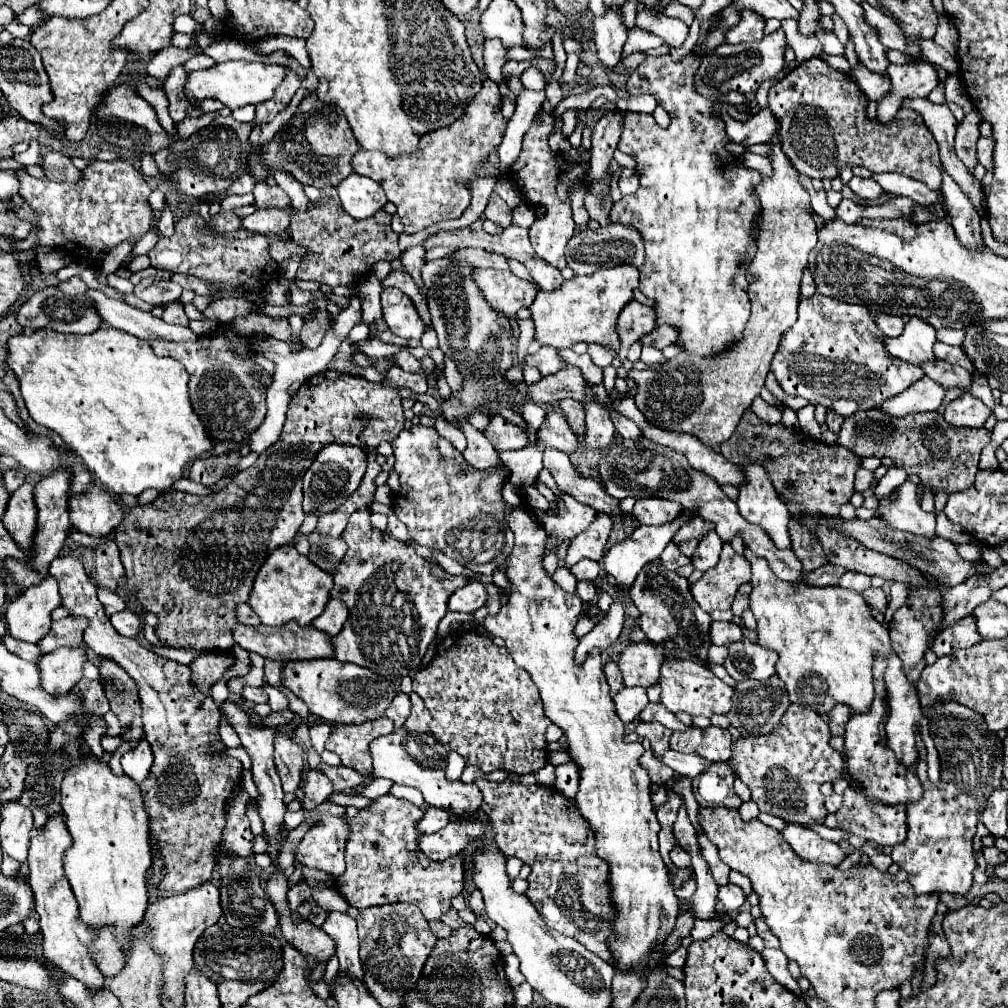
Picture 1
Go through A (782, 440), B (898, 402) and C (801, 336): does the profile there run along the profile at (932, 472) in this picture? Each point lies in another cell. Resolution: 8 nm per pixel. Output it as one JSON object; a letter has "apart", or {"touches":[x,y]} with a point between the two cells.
{"A":{"touches":[849,450]},"B":{"touches":[904,415]},"C":{"touches":[859,411]}}

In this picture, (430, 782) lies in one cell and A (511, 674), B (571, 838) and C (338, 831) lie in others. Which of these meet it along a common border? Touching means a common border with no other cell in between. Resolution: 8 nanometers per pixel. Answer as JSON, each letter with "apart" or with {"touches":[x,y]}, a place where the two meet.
{"A":{"touches":[439,742]},"B":{"touches":[481,793]},"C":"apart"}

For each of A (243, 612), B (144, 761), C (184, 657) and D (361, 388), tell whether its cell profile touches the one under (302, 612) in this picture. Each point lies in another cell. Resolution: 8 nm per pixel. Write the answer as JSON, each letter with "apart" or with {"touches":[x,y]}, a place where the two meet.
{"A":{"touches":[254,612]},"B":"apart","C":"apart","D":{"touches":[261,564]}}

